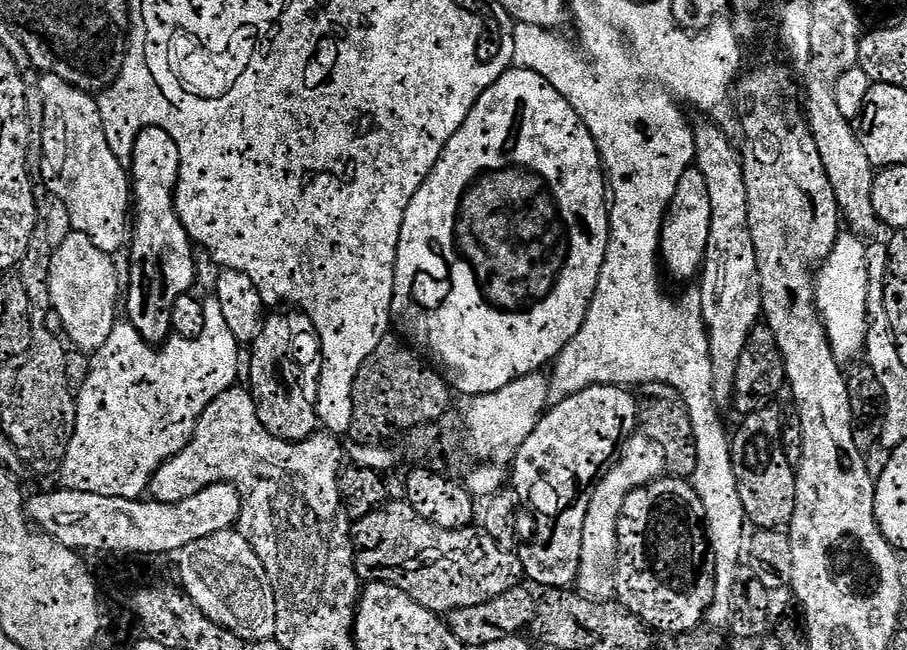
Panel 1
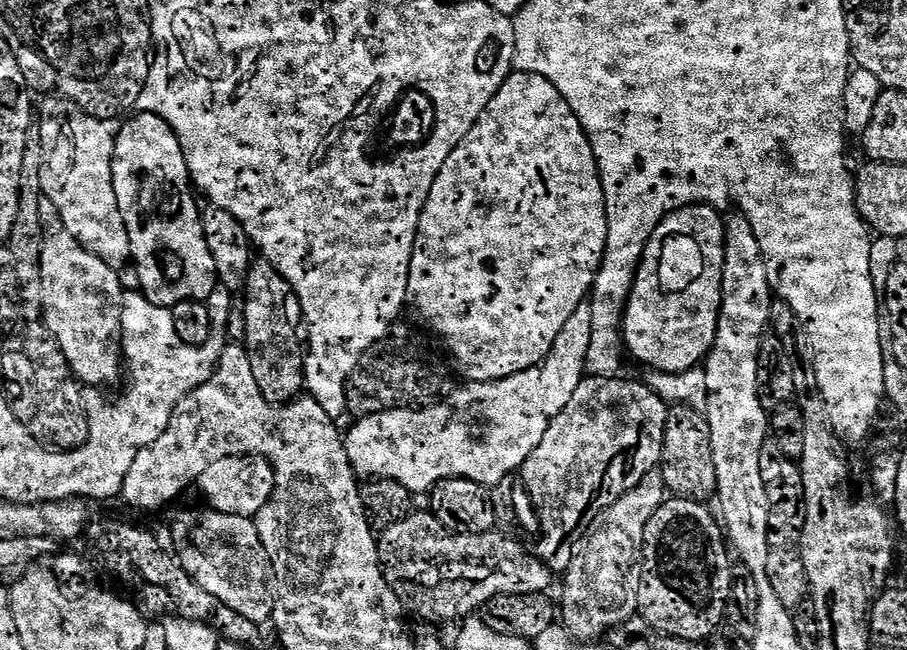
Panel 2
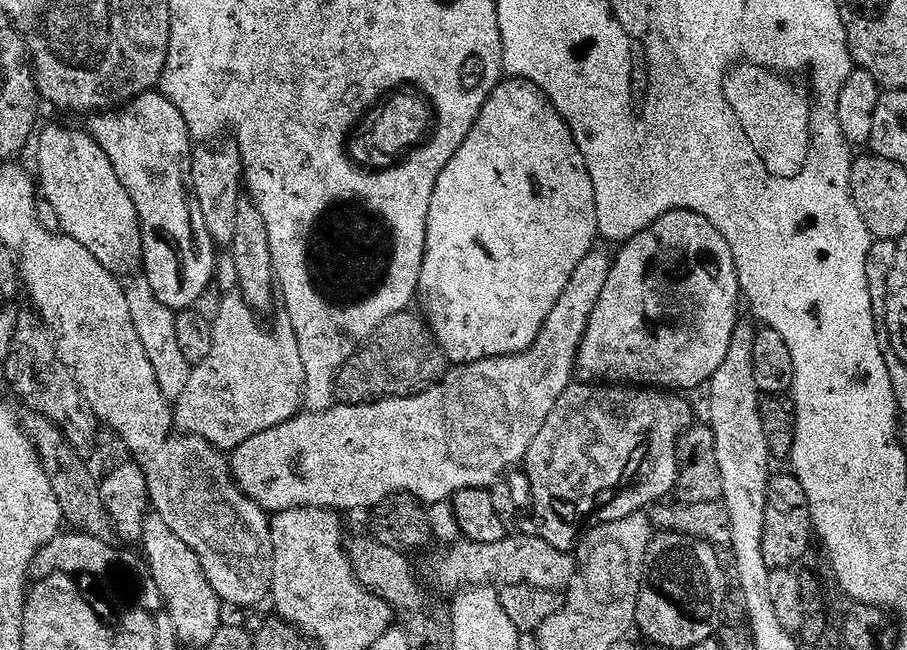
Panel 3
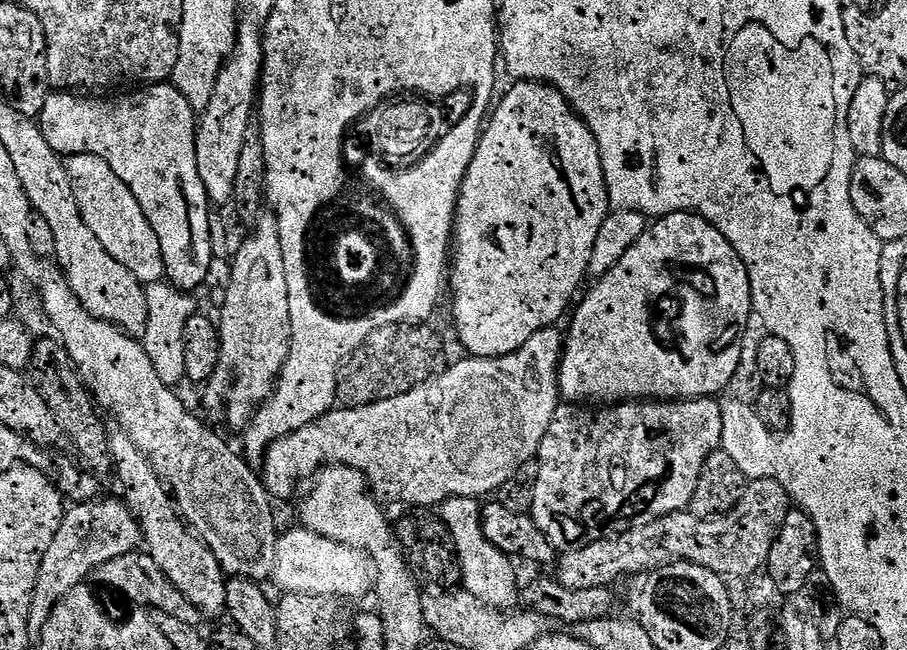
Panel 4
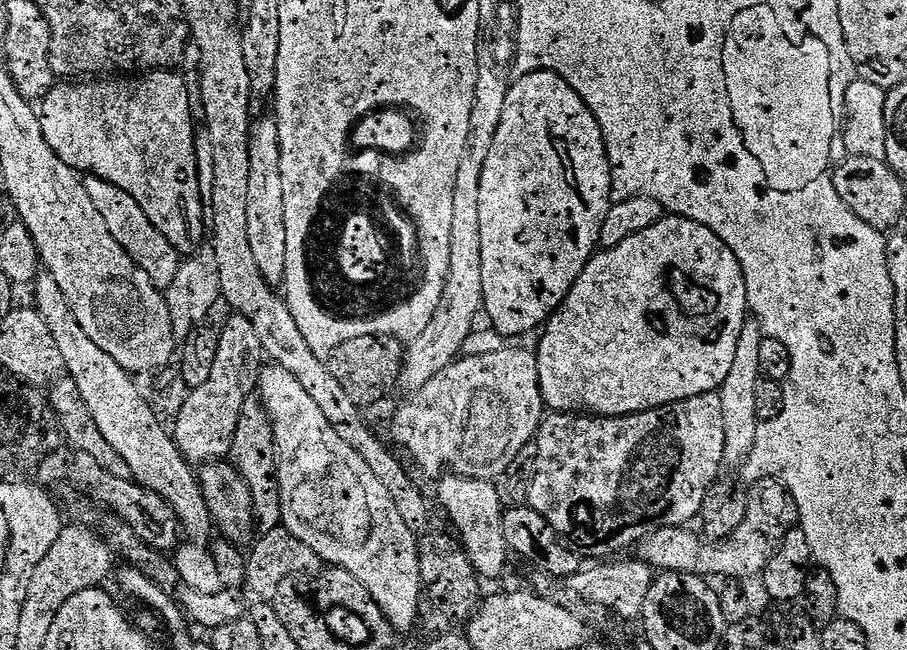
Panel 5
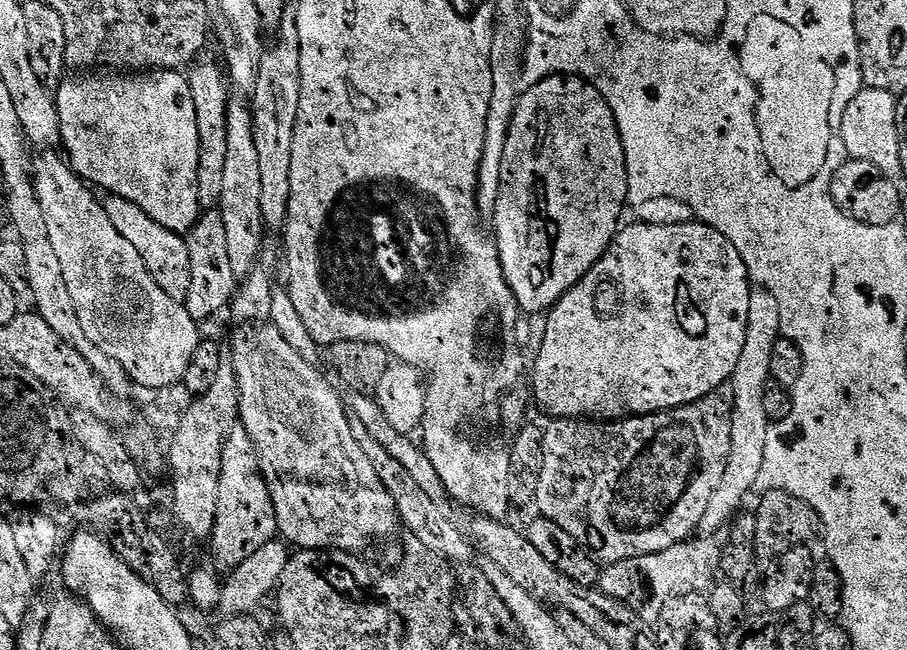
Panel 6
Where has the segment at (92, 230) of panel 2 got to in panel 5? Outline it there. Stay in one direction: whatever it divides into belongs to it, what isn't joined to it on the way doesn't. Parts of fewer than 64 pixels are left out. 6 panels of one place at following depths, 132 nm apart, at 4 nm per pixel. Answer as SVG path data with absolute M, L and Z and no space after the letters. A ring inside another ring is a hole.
M91 174L85 175L83 182L86 194L90 194L90 202L98 206L98 214L102 214L106 222L106 230L110 230L110 234L114 234L126 254L130 254L130 258L134 258L134 262L142 270L146 270L146 274L150 274L150 282L154 282L156 288L167 290L170 282L178 278L178 270L182 263L180 253L174 246L170 246L170 242L166 242L166 238L152 225L150 218L142 214L142 206L138 206L138 202L134 202L134 198L126 194L126 190Z

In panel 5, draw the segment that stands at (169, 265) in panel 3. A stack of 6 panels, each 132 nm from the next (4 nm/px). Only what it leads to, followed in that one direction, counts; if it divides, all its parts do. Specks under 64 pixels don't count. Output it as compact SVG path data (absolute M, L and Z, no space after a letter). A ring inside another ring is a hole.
M165 70L162 72L146 72L143 74L132 74L127 78L92 78L87 82L58 82L46 94L44 99L39 101L38 115L42 134L46 134L46 142L50 142L50 150L66 162L76 172L91 174L126 190L138 206L142 206L142 214L150 218L150 222L174 246L181 257L188 258L193 253L199 252L206 240L206 200L200 197L200 168L196 165L196 132L192 129L192 104L194 108L194 96L188 93L188 84L179 76L179 71Z

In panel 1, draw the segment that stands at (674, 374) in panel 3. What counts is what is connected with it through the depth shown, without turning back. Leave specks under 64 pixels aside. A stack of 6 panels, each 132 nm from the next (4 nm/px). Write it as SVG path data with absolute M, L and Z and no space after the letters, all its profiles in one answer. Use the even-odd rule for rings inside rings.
M696 166L689 167L687 173L680 179L676 196L667 212L663 224L663 235L660 238L659 255L663 263L676 276L692 276L701 269L704 255L707 254L707 244L710 238L711 204L707 194L707 184L703 174Z

